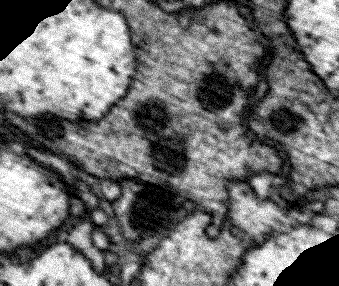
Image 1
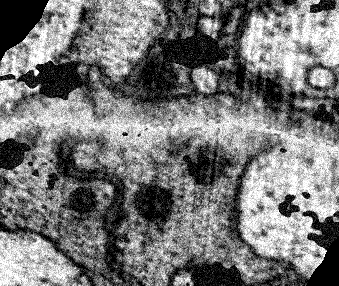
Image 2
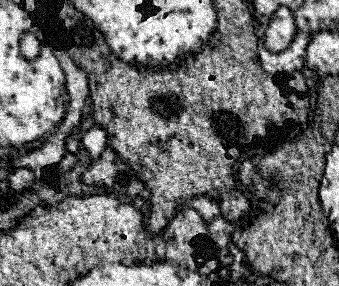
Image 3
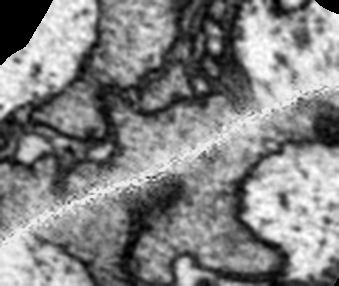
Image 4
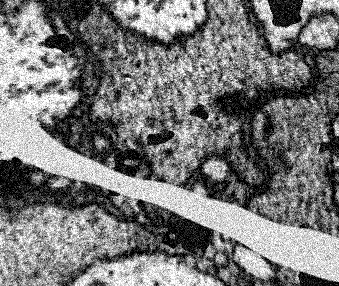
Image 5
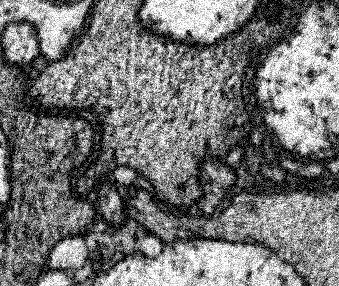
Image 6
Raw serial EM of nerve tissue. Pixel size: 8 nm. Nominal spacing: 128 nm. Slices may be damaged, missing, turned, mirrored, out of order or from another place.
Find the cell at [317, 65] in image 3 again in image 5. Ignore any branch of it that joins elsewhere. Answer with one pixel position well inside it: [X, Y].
[321, 34]

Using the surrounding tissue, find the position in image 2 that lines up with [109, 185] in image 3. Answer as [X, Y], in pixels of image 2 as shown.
[159, 69]

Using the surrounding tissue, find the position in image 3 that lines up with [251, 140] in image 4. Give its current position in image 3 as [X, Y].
[129, 79]

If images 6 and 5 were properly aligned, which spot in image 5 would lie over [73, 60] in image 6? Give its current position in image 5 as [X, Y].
[265, 44]

